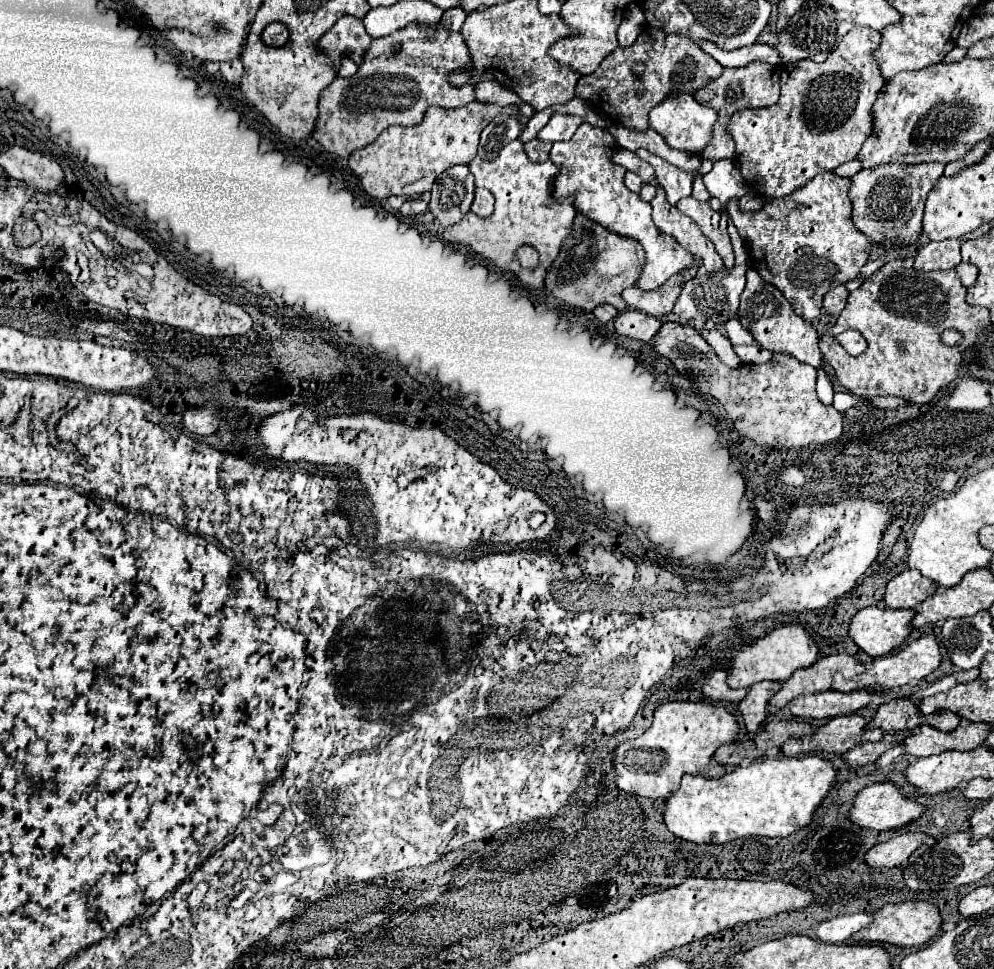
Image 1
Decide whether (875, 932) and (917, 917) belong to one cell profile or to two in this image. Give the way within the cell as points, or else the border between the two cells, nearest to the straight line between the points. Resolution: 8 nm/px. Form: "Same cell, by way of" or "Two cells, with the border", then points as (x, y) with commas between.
Same cell, by way of (909, 924)

